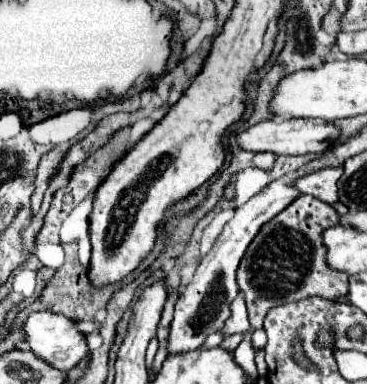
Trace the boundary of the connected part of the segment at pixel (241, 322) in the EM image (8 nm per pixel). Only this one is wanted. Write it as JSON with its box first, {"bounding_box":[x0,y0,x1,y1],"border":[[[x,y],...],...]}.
{"bounding_box":[222,295,250,335],"border":[[[238,295],[234,299],[234,305],[232,305],[232,315],[230,319],[226,321],[222,333],[226,335],[236,335],[236,333],[246,333],[250,329],[250,323],[248,323],[248,313],[246,313],[246,305],[242,301],[242,295]]]}

